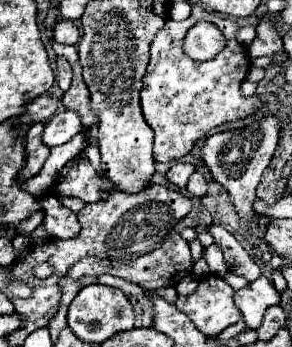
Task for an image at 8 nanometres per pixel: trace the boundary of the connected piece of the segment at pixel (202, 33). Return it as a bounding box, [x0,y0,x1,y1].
[183,21,226,61]

